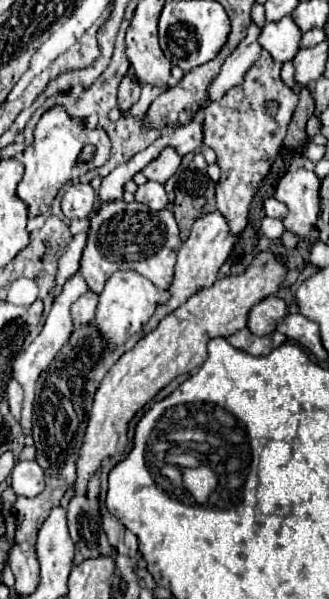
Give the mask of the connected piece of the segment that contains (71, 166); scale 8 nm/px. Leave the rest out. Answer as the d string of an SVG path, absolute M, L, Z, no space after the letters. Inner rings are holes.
M52 106L42 114L38 124L34 126L34 140L32 144L18 156L24 164L24 178L18 184L18 196L28 204L28 216L40 216L44 214L50 204L54 202L58 190L75 178L78 174L85 175L90 170L104 166L110 158L110 138L106 138L106 132L102 128L86 128L82 120L70 118L64 106ZM86 144L96 146L96 156L90 162L78 162L78 154Z

